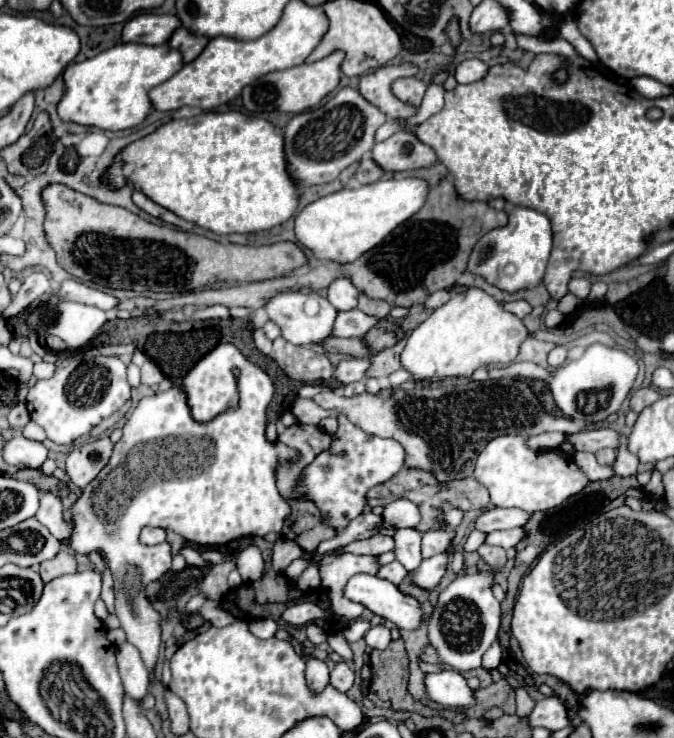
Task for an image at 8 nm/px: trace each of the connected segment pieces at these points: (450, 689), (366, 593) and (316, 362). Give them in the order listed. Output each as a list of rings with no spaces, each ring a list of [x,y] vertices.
[[[450,668],[426,674],[424,688],[426,700],[444,708],[470,708],[474,704],[474,696],[466,684],[466,678]]]
[[[356,574],[344,586],[344,598],[362,604],[372,614],[394,622],[398,628],[414,630],[422,622],[422,608],[418,602],[402,594],[392,582],[372,574]]]
[[[284,338],[274,340],[272,358],[288,378],[298,382],[312,384],[318,380],[330,380],[334,374],[334,366],[326,358],[326,354],[310,346],[292,346]]]

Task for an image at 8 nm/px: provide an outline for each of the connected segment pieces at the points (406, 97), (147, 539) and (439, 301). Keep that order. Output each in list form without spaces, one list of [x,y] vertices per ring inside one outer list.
[[[400,78],[400,80],[394,82],[392,90],[402,102],[418,106],[420,104],[420,96],[422,96],[422,86],[424,84],[418,78]]]
[[[144,528],[140,532],[140,542],[146,544],[146,546],[152,546],[152,544],[160,544],[166,540],[166,530],[164,528]]]
[[[446,290],[432,292],[432,294],[424,300],[424,308],[426,308],[426,310],[436,310],[436,308],[440,308],[442,304],[446,304],[448,298],[450,298],[450,294],[448,294]]]

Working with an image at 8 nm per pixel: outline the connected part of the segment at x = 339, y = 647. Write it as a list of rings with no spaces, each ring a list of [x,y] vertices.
[[[336,632],[336,634],[330,634],[328,636],[328,644],[334,652],[338,652],[344,660],[352,660],[352,648],[350,644],[346,642],[346,638],[342,636],[342,632]]]

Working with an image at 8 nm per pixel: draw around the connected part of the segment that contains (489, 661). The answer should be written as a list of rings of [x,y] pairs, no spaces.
[[[494,642],[482,656],[482,668],[492,672],[492,670],[498,670],[500,662],[502,662],[502,648],[500,648],[500,642]]]

